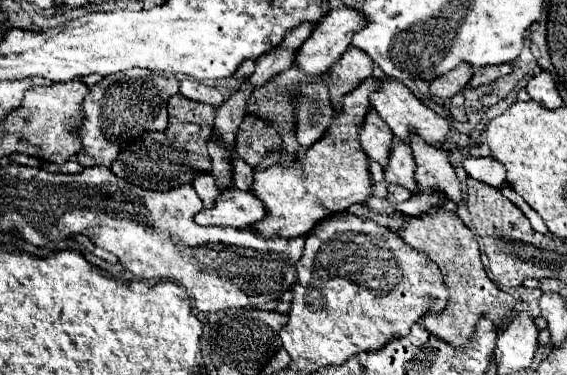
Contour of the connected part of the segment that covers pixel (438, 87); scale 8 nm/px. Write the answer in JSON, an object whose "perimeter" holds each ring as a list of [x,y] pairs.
{"perimeter":[[[457,66],[455,70],[451,70],[451,74],[443,74],[443,78],[435,78],[431,82],[429,86],[431,94],[439,98],[451,98],[457,92],[463,92],[471,76],[473,76],[471,66]]]}

